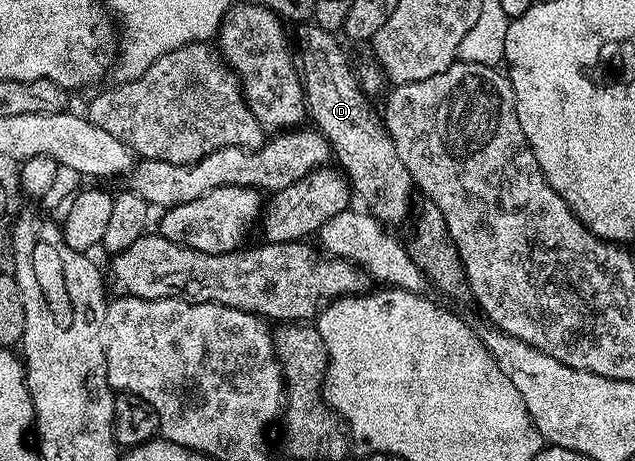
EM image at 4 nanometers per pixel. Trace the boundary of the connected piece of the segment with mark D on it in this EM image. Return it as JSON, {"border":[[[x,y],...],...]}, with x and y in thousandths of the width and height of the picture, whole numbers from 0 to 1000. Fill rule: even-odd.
{"border":[[[491,48],[476,50],[469,61],[474,63],[468,78],[465,69],[465,145],[474,158],[474,184],[480,191],[485,258],[518,306],[523,336],[532,347],[529,354],[540,367],[554,414],[569,423],[581,466],[608,490],[631,486],[636,477],[639,484],[654,443],[650,388],[628,345],[602,254],[587,245],[583,210],[565,174],[562,182],[548,126],[537,115],[532,80]]]}

